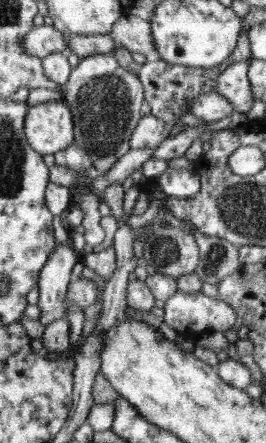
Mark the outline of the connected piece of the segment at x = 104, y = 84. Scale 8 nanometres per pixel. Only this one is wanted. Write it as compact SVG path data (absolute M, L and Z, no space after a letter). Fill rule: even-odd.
M113 54L82 58L61 87L62 101L72 112L75 142L92 155L94 174L102 176L130 150L129 141L144 103L144 86L139 77L122 68Z

